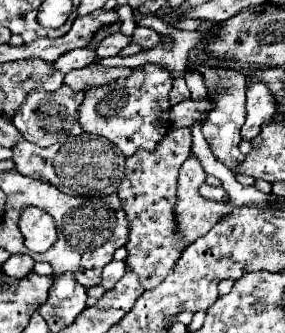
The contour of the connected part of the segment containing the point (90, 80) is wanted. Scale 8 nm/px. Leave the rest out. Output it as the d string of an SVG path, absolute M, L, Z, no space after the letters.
M92 63L90 67L74 69L64 75L64 83L74 91L88 91L94 87L102 87L112 83L114 79L126 79L132 75L130 67L102 67L100 63Z

